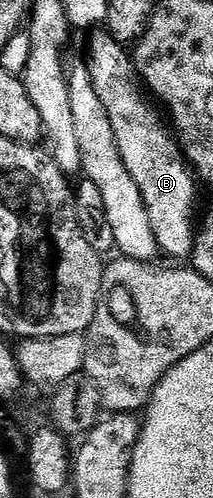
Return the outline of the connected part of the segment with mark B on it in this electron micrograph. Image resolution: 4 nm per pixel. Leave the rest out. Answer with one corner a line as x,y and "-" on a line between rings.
95,31
90,36
91,54
86,54
85,60
93,91
97,91
102,105
105,106
105,115
109,115
109,123
113,123
113,135
121,151
121,159
133,183
137,183
141,191
141,199
147,208
155,240
159,242
160,250
164,254
190,258
195,247
197,229
197,178
188,165
183,150
179,148
179,142
173,136
168,122
164,118
163,122
159,118
160,110
147,102
148,94
141,84
132,54
106,31

